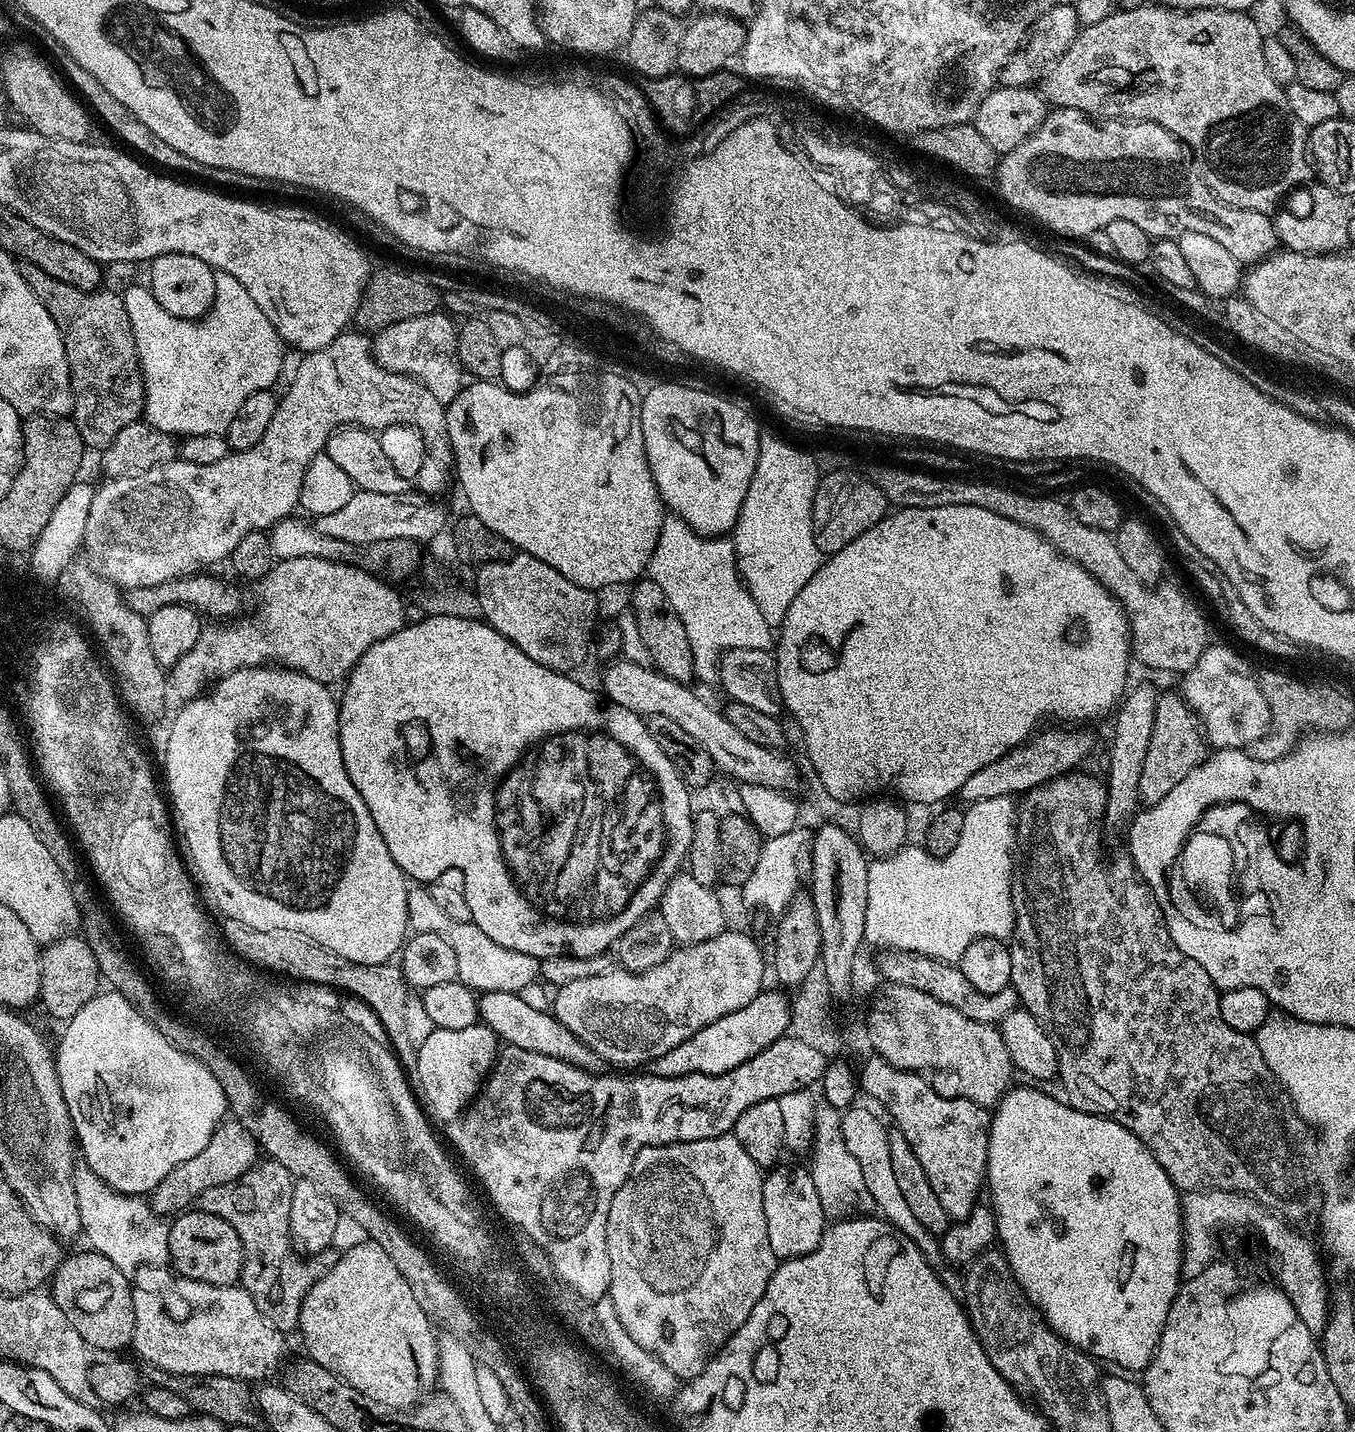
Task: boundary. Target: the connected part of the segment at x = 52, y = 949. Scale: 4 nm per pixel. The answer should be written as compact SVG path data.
M67 934L50 945L52 946L46 946L41 953L43 980L40 983L40 1004L54 1019L66 1022L78 1014L90 998L99 993L100 968L93 950L79 935Z

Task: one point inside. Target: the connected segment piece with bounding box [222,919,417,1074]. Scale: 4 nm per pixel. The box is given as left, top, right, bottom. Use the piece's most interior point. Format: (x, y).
(287, 954)

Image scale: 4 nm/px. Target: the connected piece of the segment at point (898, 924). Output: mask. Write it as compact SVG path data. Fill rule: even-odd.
M1010 796L986 798L977 804L968 804L962 822L962 838L958 838L958 846L954 846L948 856L937 859L923 846L905 846L889 856L873 859L868 866L865 941L879 950L917 952L919 956L949 962L959 961L966 946L975 940L1007 941L1016 927L1012 905L1016 809L1017 805Z

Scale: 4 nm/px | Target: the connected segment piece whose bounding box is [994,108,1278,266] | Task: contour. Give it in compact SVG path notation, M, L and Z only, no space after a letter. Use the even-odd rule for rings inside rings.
M1056 108L1049 111L1048 116L1042 122L1042 126L1038 126L1038 130L1034 130L1034 134L1030 134L1030 138L1026 138L1026 142L1022 142L1014 150L1003 153L999 157L994 173L994 181L996 180L996 188L1000 191L1000 200L1011 206L1017 213L1025 212L1028 216L1033 216L1040 224L1045 224L1052 232L1061 232L1064 236L1080 236L1086 238L1092 232L1104 230L1108 223L1115 219L1125 219L1134 222L1139 229L1144 230L1145 234L1151 238L1176 238L1182 232L1193 232L1194 234L1210 234L1210 238L1214 238L1214 242L1219 242L1225 250L1230 250L1230 254L1234 254L1234 258L1241 266L1251 266L1257 264L1258 261L1266 259L1277 251L1278 241L1276 239L1276 225L1273 217L1266 212L1258 210L1242 210L1230 206L1226 202L1222 202L1213 192L1208 189L1208 183L1205 182L1201 169L1198 167L1197 161L1191 152L1181 142L1181 140L1170 130L1158 126L1153 120L1118 120L1115 118L1092 118L1082 110L1074 110L1073 108Z

